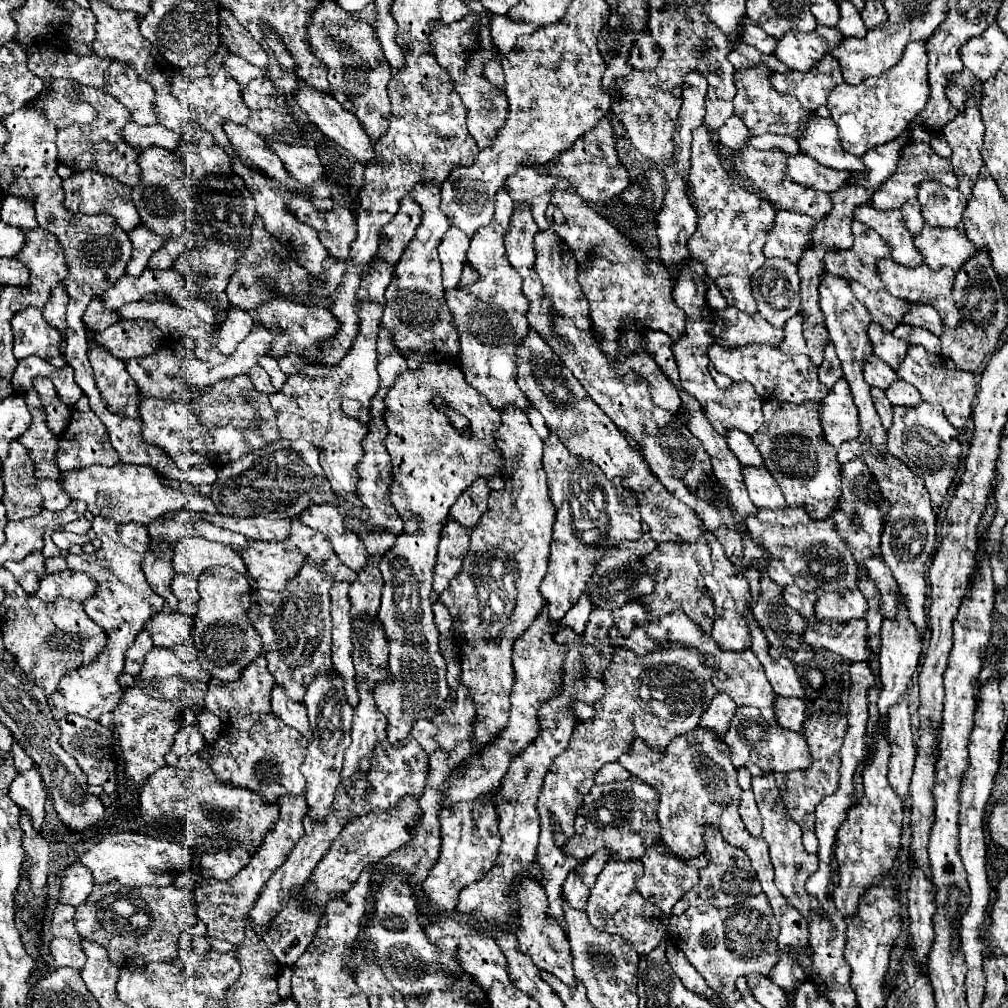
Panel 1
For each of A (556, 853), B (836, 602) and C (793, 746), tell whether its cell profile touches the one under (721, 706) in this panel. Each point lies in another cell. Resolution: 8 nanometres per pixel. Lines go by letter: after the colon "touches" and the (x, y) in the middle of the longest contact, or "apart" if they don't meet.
A: touches (706, 709)
B: apart
C: touches (730, 723)

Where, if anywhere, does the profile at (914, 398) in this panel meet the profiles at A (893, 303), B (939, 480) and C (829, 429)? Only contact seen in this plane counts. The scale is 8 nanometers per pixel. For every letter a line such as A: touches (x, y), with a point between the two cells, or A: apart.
A: apart
B: touches (906, 407)
C: apart

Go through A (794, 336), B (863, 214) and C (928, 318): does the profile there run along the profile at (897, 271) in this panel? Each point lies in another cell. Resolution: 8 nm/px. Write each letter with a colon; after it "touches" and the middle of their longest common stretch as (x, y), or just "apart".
A: apart
B: touches (904, 265)
C: touches (933, 307)

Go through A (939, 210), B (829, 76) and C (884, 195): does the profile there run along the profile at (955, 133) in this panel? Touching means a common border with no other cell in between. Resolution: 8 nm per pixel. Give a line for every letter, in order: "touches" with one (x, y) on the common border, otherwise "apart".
A: touches (962, 193)
B: apart
C: touches (954, 172)

